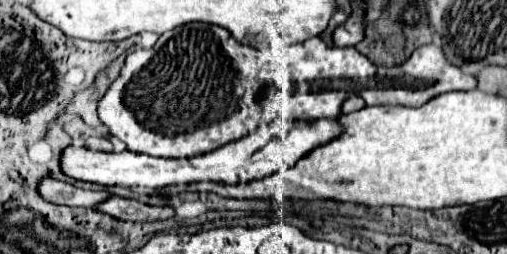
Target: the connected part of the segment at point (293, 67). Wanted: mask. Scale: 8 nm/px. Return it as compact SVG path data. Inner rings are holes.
M189 23L189 25L181 25L169 33L163 33L159 37L159 41L155 43L155 47L151 49L137 49L133 51L131 55L127 55L125 59L125 67L121 71L121 77L117 81L111 83L109 91L101 97L99 101L99 119L109 127L111 135L121 139L129 151L137 151L137 153L147 153L147 155L153 155L153 157L193 157L193 155L201 155L201 153L209 153L229 141L235 141L235 139L241 139L243 135L247 135L249 131L257 129L259 123L271 123L273 119L281 117L285 121L295 121L295 119L321 119L321 117L337 117L341 113L341 103L351 97L351 95L359 95L365 99L367 105L407 105L407 107L419 107L423 103L427 103L429 99L441 95L441 93L447 93L447 91L469 91L469 89L475 89L477 87L477 77L475 75L467 75L463 73L461 69L457 69L457 65L451 65L447 59L445 59L445 51L441 45L435 45L435 43L429 43L429 45L423 45L419 49L413 51L413 55L401 63L401 65L395 65L395 67L383 67L383 65L373 65L373 61L369 61L365 55L357 53L355 47L327 47L325 41L321 37L311 37L303 43L297 43L297 45L289 45L289 47L283 47L283 49L255 49L255 47L249 47L249 45L241 45L239 41L235 41L231 37L229 31L221 29L219 25L209 25L209 23Z

